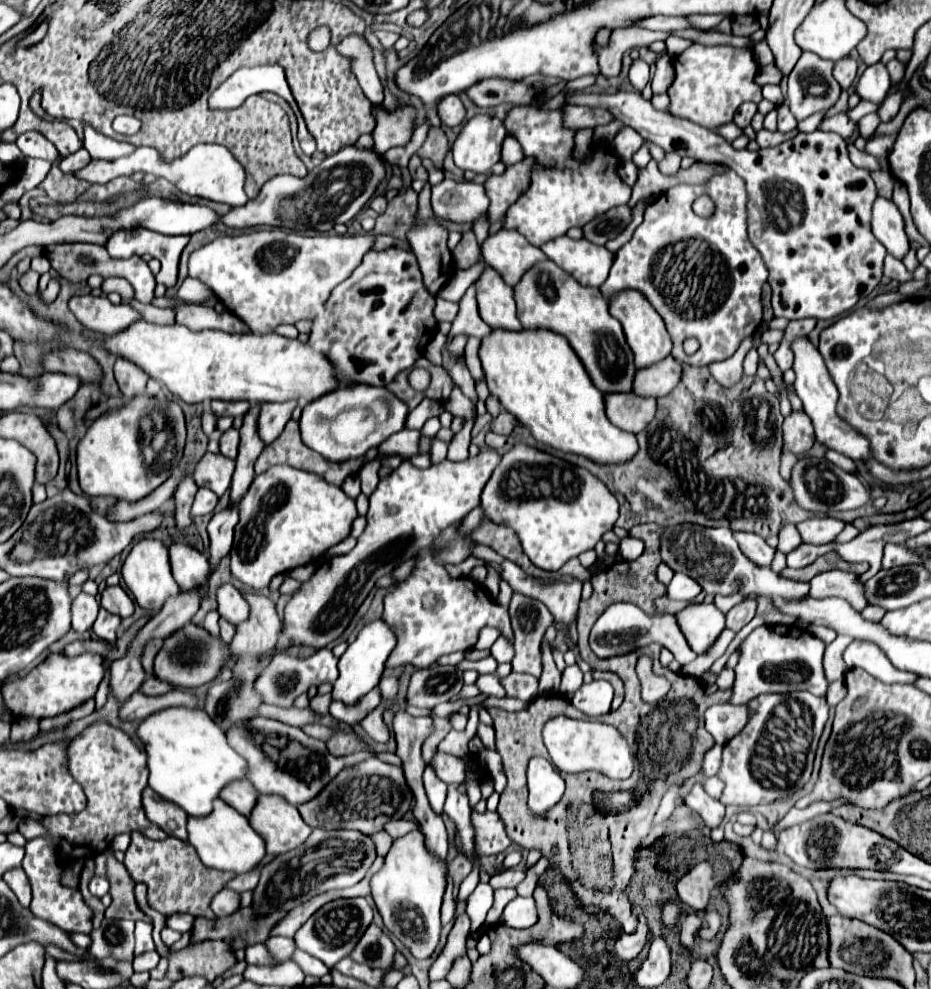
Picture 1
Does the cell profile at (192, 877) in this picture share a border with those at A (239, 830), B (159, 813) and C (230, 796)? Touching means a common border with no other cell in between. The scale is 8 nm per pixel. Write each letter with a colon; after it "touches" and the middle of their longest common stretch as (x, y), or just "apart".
A: touches (206, 865)
B: touches (177, 838)
C: apart

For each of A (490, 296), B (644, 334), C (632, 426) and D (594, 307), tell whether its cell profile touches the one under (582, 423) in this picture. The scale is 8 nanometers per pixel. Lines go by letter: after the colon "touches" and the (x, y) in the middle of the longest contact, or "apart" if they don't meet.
A: touches (507, 331)
B: apart
C: touches (613, 423)
D: touches (574, 351)

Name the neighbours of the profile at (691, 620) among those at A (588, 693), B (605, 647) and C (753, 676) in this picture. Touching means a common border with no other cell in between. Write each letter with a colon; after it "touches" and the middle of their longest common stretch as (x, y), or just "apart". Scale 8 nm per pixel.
A: apart
B: touches (684, 636)
C: apart

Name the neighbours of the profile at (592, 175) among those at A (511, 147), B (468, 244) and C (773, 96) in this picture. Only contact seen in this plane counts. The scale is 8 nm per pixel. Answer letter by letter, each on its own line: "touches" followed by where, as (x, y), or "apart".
A: touches (518, 142)
B: apart
C: apart

